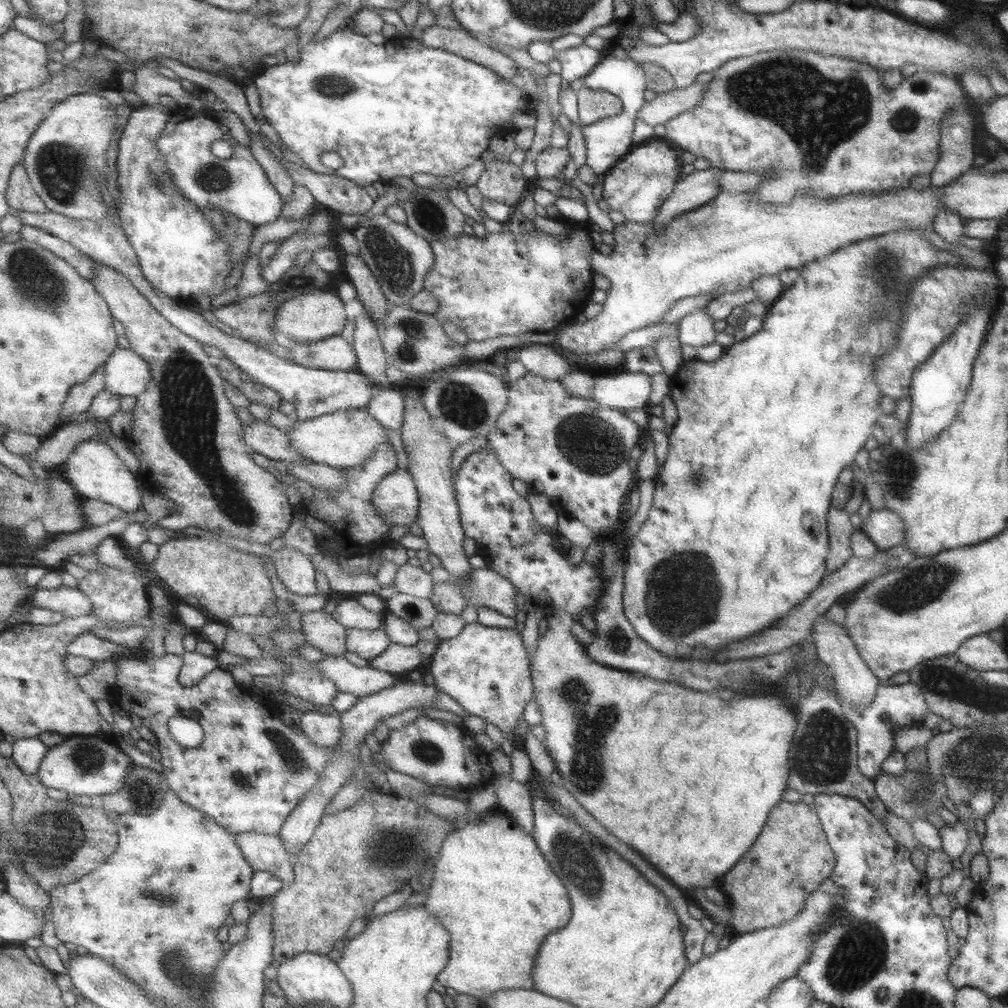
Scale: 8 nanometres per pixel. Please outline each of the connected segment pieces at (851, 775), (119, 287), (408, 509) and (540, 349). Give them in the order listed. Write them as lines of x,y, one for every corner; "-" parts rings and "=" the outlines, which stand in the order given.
814,685
810,694
801,697
796,706
798,725
794,734
793,744
789,752
788,788
802,794
841,794
857,798
880,821
884,822
889,813
885,804
875,791
874,780
864,777
857,766
858,732
852,722
845,719
840,702
835,694
824,685
=
99,264
94,285
110,304
117,320
126,327
126,335
134,352
142,354
142,358
146,358
154,370
148,392
137,397
138,403
133,410
135,424
124,431
124,437
142,462
138,478
144,486
152,493
167,496
180,504
178,512
162,518
160,526
175,531
182,531
190,526
212,532
221,528
231,536
264,545
274,538
282,538
290,530
295,516
295,508
290,504
286,492
289,481
280,481
277,475
252,458
252,447
246,440
245,423
229,397
220,368
206,352
203,342
186,334
186,331
166,318
126,274
106,264
=
398,469
390,473
373,497
382,518
389,524
409,527
418,523
422,497
411,471
=
555,344
522,345
519,349
520,360
529,373
558,381
572,375
570,361
557,351

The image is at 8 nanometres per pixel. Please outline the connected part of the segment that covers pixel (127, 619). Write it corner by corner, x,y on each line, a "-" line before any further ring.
104,564
103,568
90,571
88,576
80,580
78,587
92,599
93,615
113,624
111,628
118,629
118,624
141,624
144,618
151,617
153,613
149,589
137,572

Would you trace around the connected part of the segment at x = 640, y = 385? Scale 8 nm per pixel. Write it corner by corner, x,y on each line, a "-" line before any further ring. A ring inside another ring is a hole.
626,371
616,376
595,376
595,385
590,399
625,410
648,409
651,390
650,375

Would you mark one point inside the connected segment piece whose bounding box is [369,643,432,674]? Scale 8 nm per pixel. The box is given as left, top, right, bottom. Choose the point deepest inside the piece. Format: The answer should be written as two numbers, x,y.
398,658

